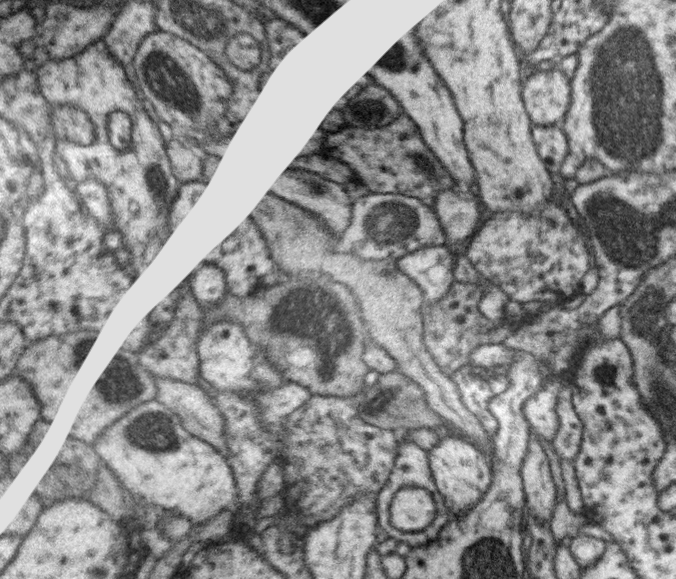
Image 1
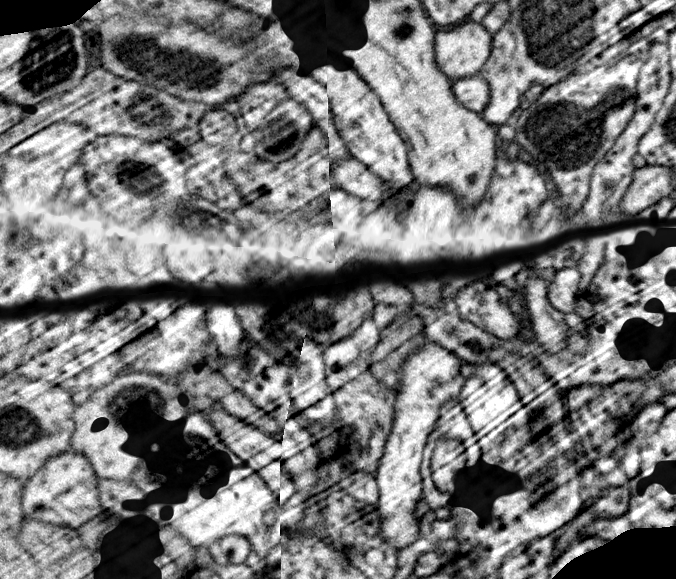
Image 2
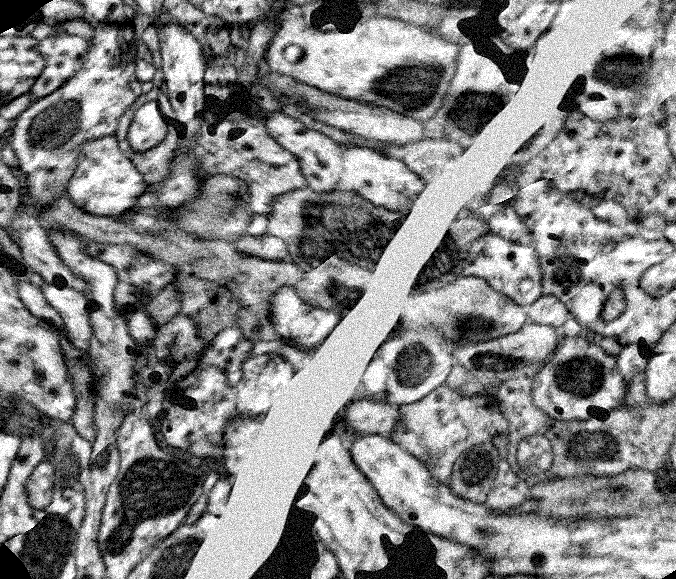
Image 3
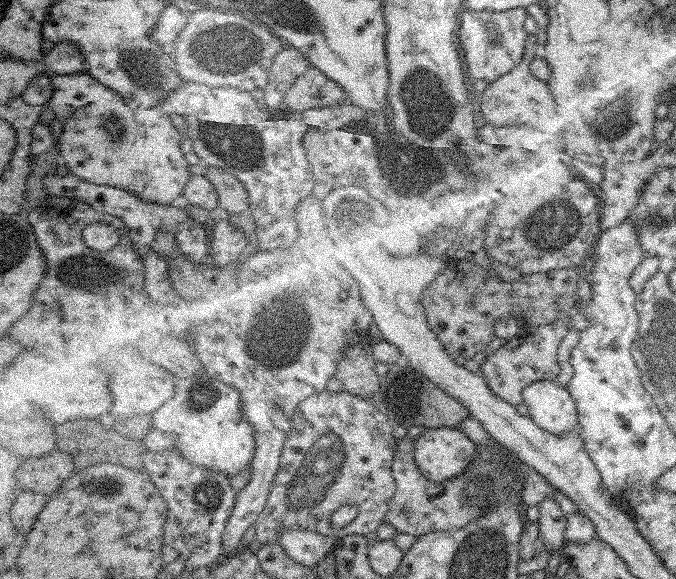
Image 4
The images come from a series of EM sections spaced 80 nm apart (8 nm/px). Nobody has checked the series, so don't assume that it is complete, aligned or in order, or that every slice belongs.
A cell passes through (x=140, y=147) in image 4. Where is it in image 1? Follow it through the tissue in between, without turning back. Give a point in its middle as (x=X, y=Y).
(x=141, y=190)

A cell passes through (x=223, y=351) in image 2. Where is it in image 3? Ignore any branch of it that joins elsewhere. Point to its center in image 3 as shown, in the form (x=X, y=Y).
(x=502, y=221)

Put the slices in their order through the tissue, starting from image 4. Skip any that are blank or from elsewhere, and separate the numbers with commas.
4, 1, 3, 2

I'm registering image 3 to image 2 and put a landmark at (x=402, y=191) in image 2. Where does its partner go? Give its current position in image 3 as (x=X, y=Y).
(x=347, y=421)

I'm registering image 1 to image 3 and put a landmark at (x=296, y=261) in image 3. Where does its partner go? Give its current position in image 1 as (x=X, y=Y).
(x=366, y=333)

